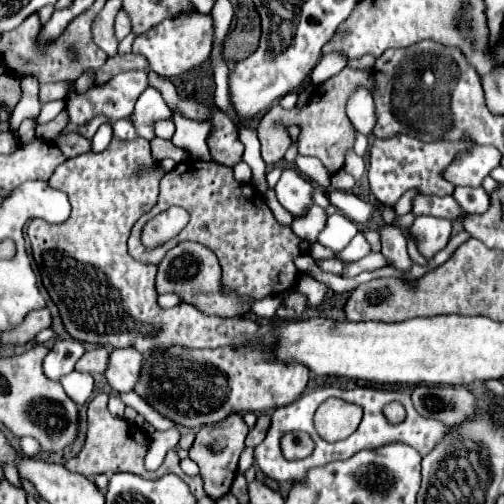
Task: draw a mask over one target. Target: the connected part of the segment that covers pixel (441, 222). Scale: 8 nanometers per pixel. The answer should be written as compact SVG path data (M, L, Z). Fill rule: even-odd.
M431 215L415 217L413 225L409 227L409 237L413 239L419 253L425 259L433 259L447 245L449 235L451 235L451 221Z

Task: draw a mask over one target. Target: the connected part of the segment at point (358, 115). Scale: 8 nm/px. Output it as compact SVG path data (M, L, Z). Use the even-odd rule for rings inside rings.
M359 89L357 93L353 93L349 97L347 103L347 115L353 123L353 127L363 133L363 135L373 135L373 127L375 127L375 103L373 97L369 95L369 91Z

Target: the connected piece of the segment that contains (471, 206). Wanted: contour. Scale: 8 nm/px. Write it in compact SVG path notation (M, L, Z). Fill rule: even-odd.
M455 187L453 197L463 213L481 213L489 207L489 195L483 187Z

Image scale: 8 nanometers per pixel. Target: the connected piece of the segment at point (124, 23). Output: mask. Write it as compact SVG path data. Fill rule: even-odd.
M121 9L121 11L117 13L117 19L115 19L115 33L117 33L119 39L123 39L129 31L131 31L129 15L125 15L125 9Z

